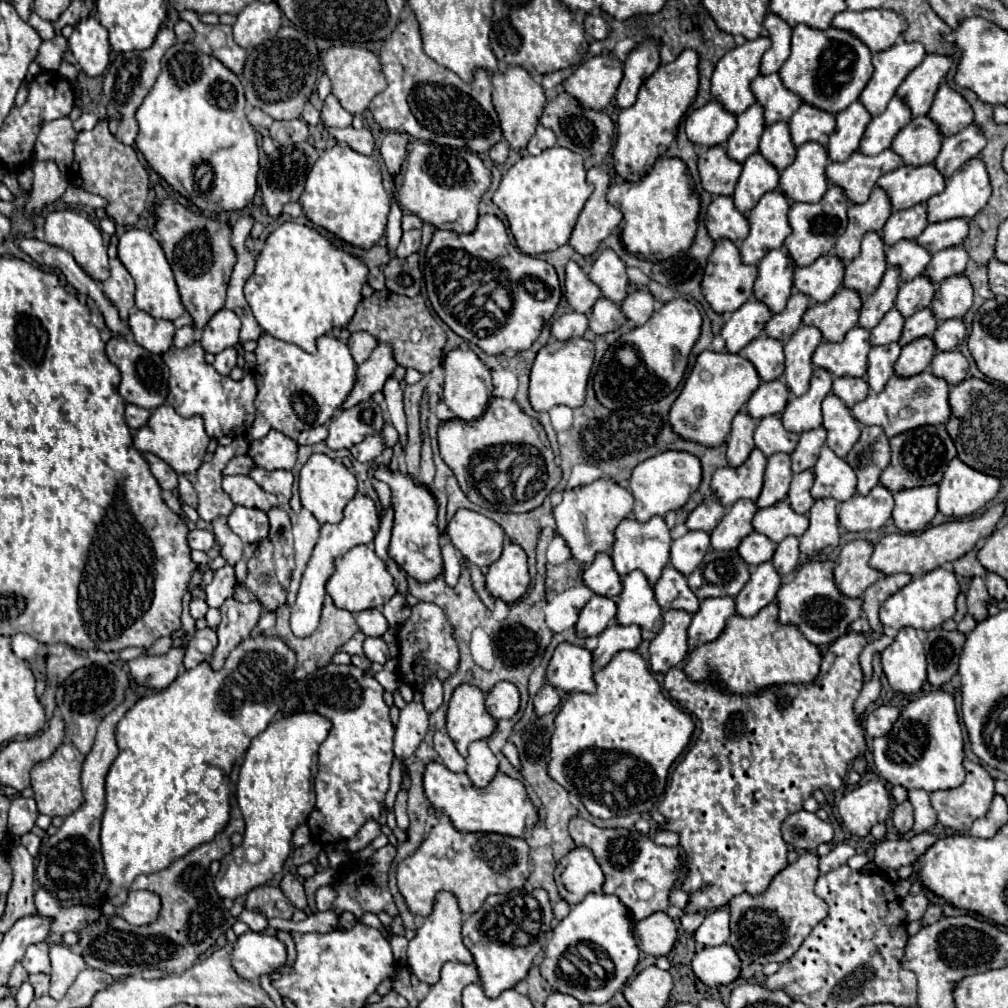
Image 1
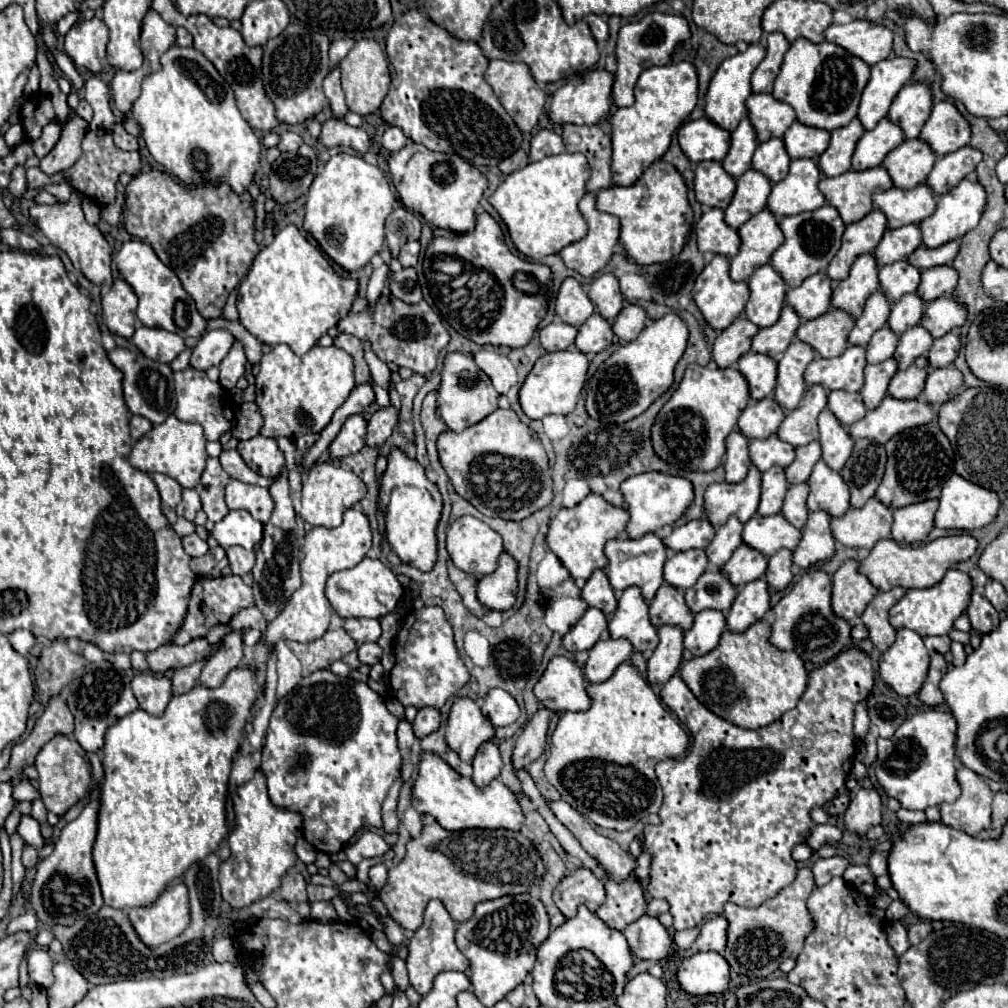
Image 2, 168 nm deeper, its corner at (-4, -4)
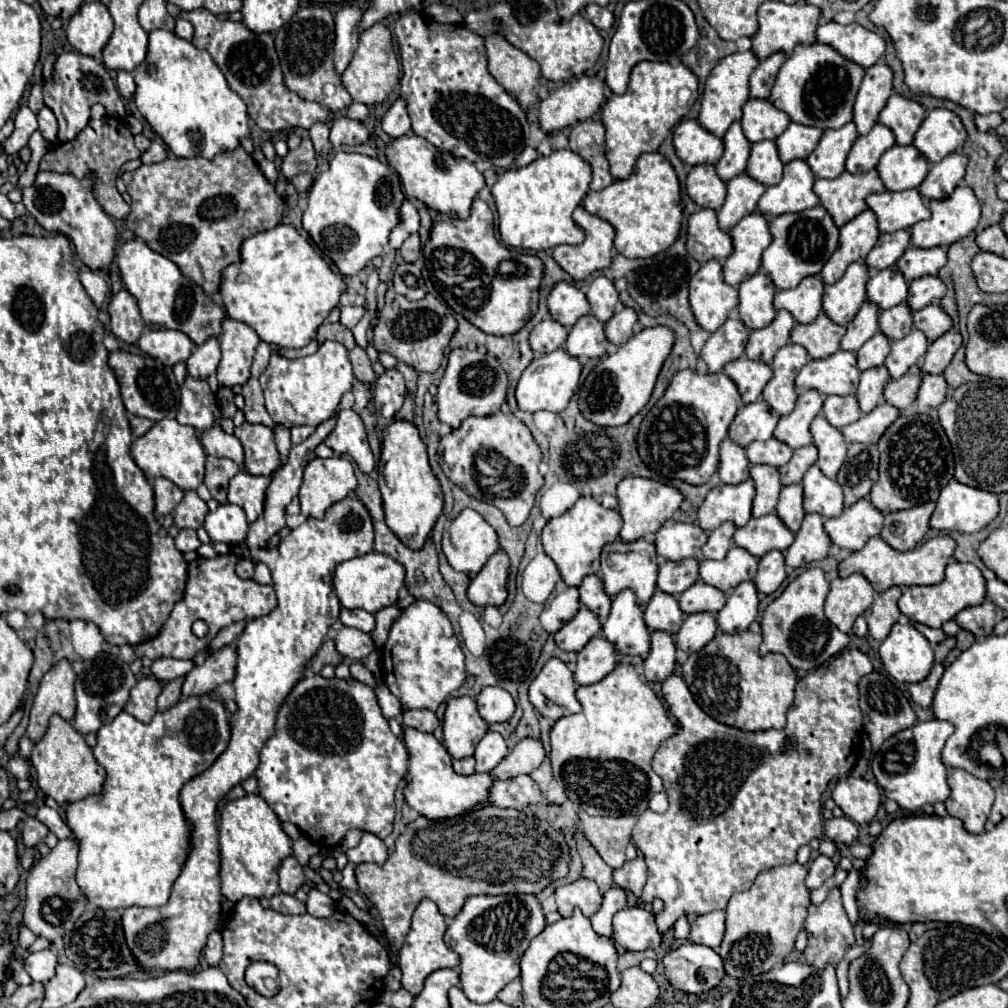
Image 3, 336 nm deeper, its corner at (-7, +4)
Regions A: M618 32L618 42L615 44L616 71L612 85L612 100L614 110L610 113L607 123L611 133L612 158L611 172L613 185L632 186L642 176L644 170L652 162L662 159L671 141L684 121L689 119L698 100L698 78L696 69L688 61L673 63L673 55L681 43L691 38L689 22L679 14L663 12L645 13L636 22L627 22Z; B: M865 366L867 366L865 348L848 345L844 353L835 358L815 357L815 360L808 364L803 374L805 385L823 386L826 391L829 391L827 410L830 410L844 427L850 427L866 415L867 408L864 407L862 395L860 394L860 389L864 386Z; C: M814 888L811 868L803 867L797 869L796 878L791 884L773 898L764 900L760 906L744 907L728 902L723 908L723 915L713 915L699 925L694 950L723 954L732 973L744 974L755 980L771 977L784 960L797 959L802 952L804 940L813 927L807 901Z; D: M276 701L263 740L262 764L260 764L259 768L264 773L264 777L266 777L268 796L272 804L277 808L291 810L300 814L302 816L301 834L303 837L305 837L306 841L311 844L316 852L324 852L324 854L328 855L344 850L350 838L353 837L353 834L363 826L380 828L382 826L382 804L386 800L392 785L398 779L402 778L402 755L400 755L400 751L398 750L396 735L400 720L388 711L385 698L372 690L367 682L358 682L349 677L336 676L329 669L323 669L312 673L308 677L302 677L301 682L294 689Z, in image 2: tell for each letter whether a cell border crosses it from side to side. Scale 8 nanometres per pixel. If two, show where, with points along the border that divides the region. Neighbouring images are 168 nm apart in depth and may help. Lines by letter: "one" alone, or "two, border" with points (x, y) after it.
A: two, border (671, 63), (647, 67), (635, 81), (633, 102), (627, 106), (614, 108)
B: two, border (829, 391), (834, 389), (859, 391)
C: two, border (723, 914), (727, 922), (726, 943), (723, 953)
D: one

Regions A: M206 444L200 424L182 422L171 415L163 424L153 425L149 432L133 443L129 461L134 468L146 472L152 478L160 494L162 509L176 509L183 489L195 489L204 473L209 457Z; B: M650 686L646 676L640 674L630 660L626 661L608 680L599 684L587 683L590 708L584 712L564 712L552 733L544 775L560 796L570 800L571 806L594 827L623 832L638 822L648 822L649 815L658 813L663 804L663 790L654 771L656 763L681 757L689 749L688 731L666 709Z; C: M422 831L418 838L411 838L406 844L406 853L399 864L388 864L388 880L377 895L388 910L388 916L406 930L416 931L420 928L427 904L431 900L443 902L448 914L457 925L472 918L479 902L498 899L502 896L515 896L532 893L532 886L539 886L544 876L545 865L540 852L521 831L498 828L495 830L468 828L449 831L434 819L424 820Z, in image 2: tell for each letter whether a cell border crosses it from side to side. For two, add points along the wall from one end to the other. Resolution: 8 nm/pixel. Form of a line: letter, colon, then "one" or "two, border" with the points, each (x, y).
A: two, border (149, 475), (153, 472), (164, 473), (172, 477), (183, 488)
B: one
C: one

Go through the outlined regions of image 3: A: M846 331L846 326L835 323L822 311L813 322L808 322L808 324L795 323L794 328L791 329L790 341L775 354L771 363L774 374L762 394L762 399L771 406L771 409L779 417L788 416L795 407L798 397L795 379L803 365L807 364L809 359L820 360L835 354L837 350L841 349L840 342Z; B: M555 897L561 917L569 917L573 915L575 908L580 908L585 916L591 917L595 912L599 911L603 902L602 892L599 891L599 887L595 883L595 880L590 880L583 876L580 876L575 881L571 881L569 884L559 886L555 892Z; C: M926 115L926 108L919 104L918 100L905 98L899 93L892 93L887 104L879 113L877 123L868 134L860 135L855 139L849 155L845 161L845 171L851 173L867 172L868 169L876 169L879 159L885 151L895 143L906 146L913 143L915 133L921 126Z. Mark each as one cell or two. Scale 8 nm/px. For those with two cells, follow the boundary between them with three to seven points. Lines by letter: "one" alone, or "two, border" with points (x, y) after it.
A: two, border (789, 341), (799, 343), (806, 350), (810, 358)
B: one
C: two, border (877, 121), (883, 123), (891, 130), (896, 142)

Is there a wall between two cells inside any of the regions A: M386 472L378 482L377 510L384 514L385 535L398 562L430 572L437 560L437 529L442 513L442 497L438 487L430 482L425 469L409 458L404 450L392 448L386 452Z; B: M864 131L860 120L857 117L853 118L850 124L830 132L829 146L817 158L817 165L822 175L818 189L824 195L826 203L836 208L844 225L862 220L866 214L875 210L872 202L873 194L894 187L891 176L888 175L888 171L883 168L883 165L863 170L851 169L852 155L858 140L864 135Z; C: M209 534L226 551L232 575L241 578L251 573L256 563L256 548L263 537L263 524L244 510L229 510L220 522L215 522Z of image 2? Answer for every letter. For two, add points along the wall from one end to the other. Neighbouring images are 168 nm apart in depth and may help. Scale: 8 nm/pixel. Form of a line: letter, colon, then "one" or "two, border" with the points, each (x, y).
A: one
B: two, border (850, 169), (838, 175), (822, 176)
C: two, border (224, 550), (232, 545), (240, 545), (245, 549), (255, 551)

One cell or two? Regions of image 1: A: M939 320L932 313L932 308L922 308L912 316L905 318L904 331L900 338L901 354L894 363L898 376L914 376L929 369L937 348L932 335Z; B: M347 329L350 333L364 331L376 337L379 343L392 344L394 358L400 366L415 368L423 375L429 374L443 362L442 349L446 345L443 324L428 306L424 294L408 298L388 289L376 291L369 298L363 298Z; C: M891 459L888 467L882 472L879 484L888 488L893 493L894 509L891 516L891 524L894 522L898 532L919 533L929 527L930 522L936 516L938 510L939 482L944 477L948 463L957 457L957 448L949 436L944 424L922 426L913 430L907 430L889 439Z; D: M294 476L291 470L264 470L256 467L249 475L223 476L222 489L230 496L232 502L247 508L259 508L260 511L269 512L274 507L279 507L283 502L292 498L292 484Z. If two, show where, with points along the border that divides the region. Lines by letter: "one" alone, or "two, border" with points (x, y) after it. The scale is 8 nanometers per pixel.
A: two, border (931, 337), (922, 335), (901, 346)
B: one
C: two, border (938, 485), (931, 483), (900, 489), (893, 493)
D: two, border (249, 474), (262, 488), (274, 493), (282, 502)

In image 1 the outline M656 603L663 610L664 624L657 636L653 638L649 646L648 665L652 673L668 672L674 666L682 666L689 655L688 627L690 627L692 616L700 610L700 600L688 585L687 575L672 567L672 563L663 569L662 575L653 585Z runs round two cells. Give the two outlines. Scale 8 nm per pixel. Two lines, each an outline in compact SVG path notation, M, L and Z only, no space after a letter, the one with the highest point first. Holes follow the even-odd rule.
M672 563L663 569L662 575L653 585L656 603L663 611L680 609L690 614L700 610L700 600L688 585L687 575L672 567Z
M680 609L663 611L663 627L649 644L648 665L652 673L665 673L684 664L689 655L688 627L692 616Z

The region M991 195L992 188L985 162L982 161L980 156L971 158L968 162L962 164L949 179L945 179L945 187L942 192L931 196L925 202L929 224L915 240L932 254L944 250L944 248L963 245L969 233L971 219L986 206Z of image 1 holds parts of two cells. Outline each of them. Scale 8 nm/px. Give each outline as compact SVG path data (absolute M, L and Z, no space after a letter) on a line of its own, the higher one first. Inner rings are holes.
M980 156L971 158L968 162L962 164L949 179L945 179L945 187L942 192L931 196L925 202L929 223L950 220L952 218L967 218L970 222L986 206L991 195L992 188L988 171L985 168L985 162L982 161Z
M967 218L929 223L915 240L932 254L944 248L963 245L969 233L969 223Z

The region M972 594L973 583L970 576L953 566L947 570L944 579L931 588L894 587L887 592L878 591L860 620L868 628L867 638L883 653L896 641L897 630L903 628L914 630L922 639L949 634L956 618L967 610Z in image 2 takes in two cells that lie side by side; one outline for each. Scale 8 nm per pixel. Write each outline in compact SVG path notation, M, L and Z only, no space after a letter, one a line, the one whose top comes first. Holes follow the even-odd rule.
M953 566L947 570L944 579L931 588L906 589L902 599L889 611L889 622L893 628L914 630L922 639L924 637L947 635L953 628L954 621L969 606L973 594L973 583L966 572Z
M894 587L887 592L880 592L868 603L860 620L868 628L868 637L881 653L886 652L896 641L897 630L889 622L889 611L897 604L906 589Z

